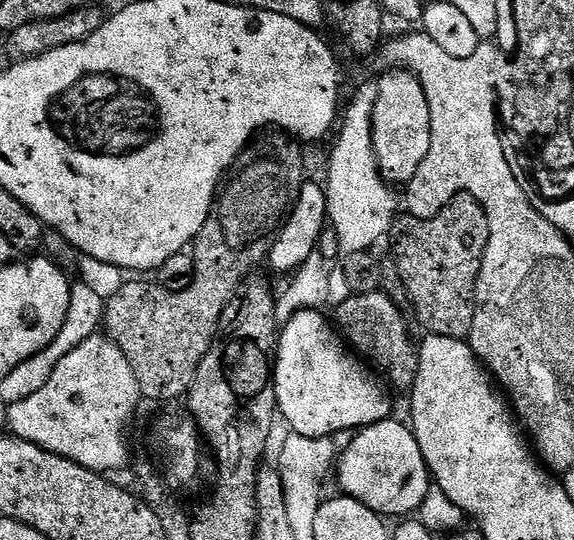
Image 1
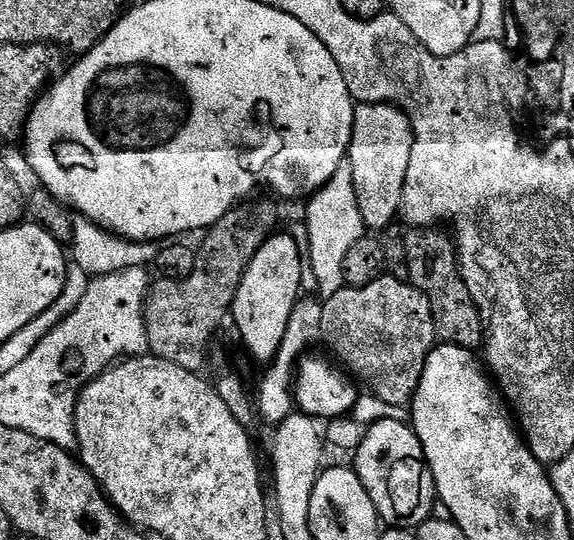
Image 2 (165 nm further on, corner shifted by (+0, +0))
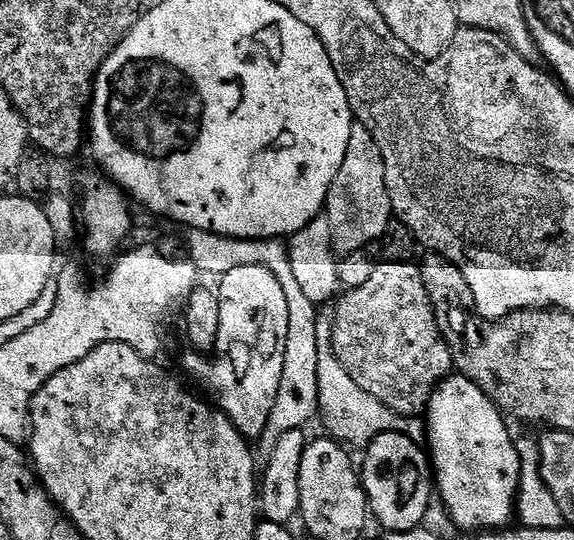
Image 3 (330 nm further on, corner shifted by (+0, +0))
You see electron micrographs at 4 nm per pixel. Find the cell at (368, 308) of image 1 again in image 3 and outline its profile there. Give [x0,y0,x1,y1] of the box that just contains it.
[334,263,454,417]

